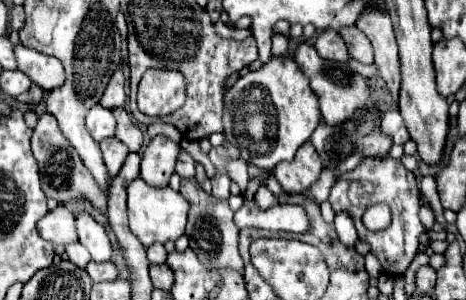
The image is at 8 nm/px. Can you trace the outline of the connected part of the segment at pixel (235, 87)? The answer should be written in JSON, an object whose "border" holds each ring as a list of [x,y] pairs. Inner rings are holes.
{"border":[[[270,56],[270,60],[258,68],[252,70],[246,76],[240,76],[224,94],[224,136],[230,144],[234,144],[240,150],[240,156],[248,162],[254,162],[264,168],[274,168],[282,160],[292,160],[296,150],[310,140],[312,132],[316,130],[320,122],[320,108],[318,108],[318,96],[310,90],[306,76],[296,66],[294,58],[290,56]]]}

